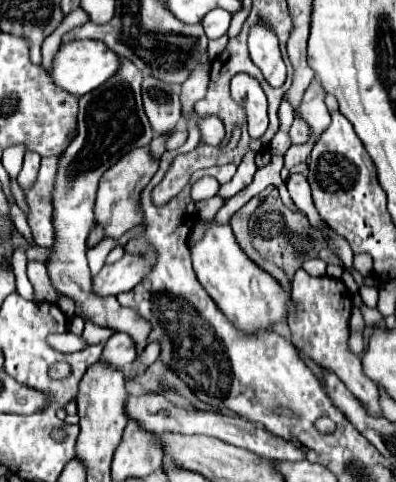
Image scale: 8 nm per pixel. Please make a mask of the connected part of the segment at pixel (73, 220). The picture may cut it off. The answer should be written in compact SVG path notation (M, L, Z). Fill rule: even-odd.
M122 59L120 71L108 79L102 87L80 97L78 111L78 135L68 145L58 161L58 173L54 183L54 225L56 225L56 243L52 245L52 257L48 263L48 275L54 289L63 295L72 297L82 311L86 321L94 325L108 327L112 331L124 331L134 339L138 355L148 345L150 325L132 309L122 307L116 297L96 297L92 293L92 275L86 261L86 237L94 227L94 197L102 173L114 165L124 153L136 147L146 147L152 139L152 127L142 109L140 97L142 73L130 61Z

